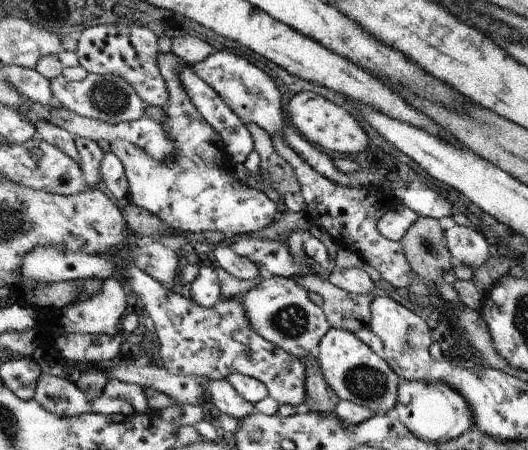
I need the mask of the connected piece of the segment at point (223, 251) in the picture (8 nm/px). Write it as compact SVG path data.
M229 242L216 244L213 247L214 251L211 257L215 262L215 266L222 267L230 275L234 275L238 279L255 279L263 274L254 261L248 259L248 257L238 255Z

